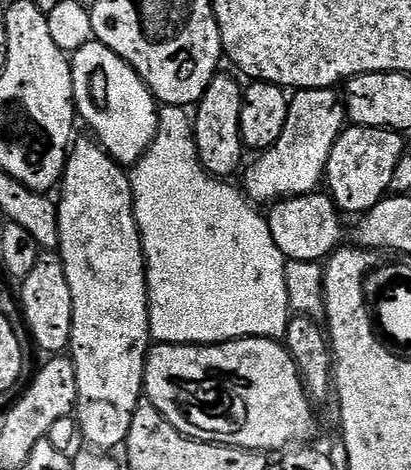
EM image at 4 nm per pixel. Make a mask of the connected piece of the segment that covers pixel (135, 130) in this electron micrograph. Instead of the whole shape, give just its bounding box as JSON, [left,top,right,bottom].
[72,41,159,165]

